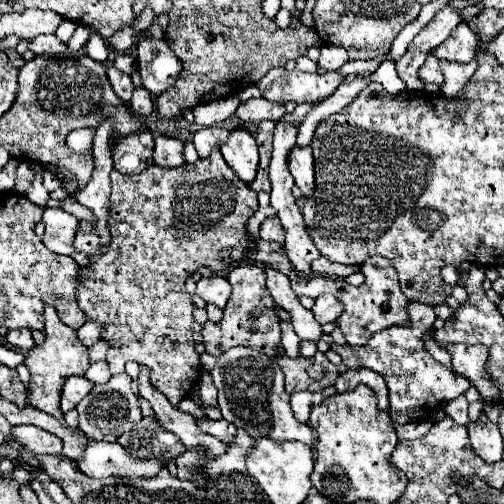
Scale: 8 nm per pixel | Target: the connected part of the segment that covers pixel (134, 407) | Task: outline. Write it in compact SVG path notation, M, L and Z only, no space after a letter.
M122 372L112 376L106 384L94 384L92 392L76 406L80 416L80 430L92 440L116 442L124 432L132 430L144 416L140 410L140 400L132 390L132 378Z

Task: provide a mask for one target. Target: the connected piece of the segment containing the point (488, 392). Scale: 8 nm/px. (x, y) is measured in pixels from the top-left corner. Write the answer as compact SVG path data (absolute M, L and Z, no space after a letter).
M448 344L446 350L452 356L454 372L474 380L474 386L482 394L484 402L500 404L500 388L492 380L488 370L488 346L484 344Z

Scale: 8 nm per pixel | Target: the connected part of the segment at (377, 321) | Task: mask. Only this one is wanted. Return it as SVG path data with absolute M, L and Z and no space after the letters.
M258 238L258 250L254 252L254 256L248 256L248 260L266 262L268 256L280 272L286 272L296 296L316 298L316 296L322 296L322 294L332 294L334 298L338 298L344 304L344 312L338 318L338 326L340 326L340 330L342 330L342 334L344 334L344 338L350 346L366 344L370 340L370 336L378 330L384 330L384 328L390 328L390 326L408 326L410 324L410 316L408 316L408 304L410 302L404 296L404 292L400 290L396 268L388 258L372 256L370 260L366 260L362 264L362 274L366 276L366 282L362 286L352 286L344 278L336 278L336 276L320 276L320 278L318 276L300 276L294 270L294 266L290 264L290 260L288 260L288 256L284 254L282 248L274 250L272 242Z

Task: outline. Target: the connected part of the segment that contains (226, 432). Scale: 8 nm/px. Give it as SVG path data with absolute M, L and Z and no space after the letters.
M196 418L196 426L206 432L206 434L212 434L216 436L218 440L222 440L224 444L232 442L232 438L236 436L236 426L230 424L228 420L220 418L220 420L210 420L210 418Z

